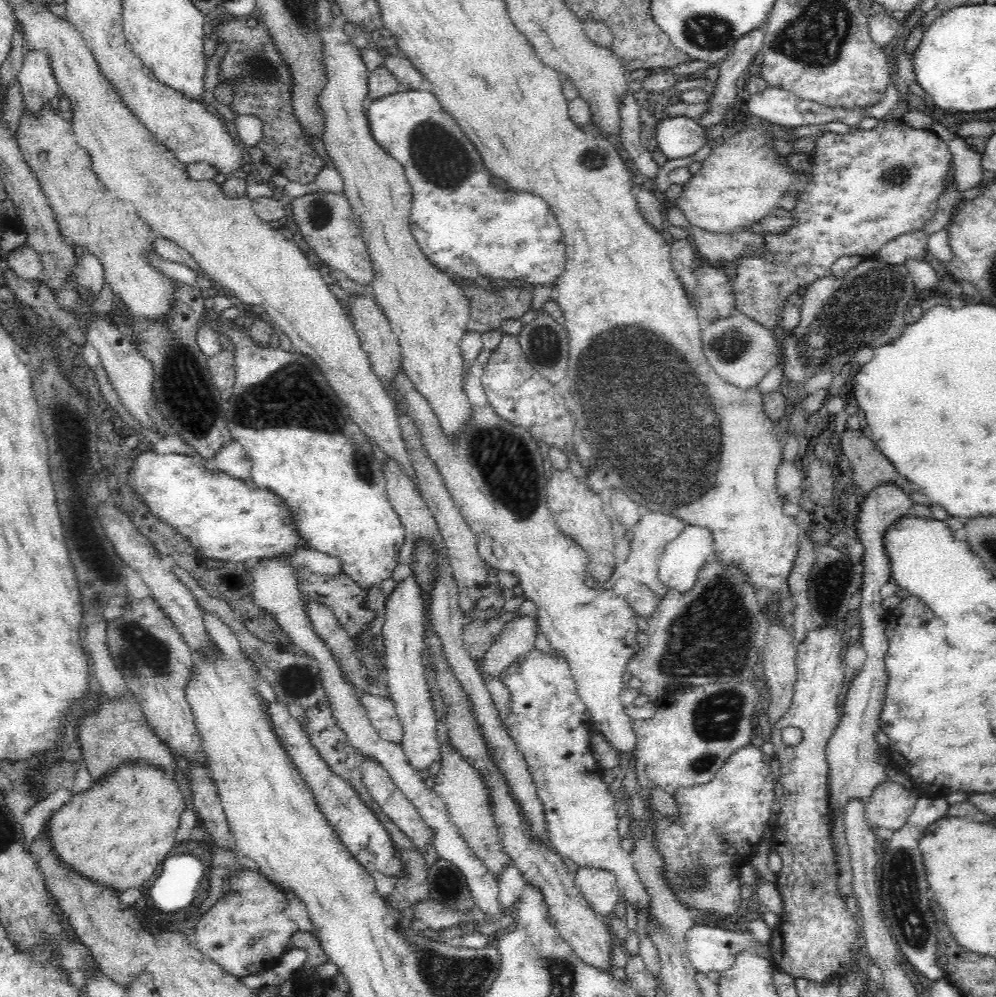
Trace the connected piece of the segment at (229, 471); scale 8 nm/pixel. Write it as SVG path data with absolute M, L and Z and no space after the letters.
M238 441L226 443L217 453L211 461L215 470L242 481L250 480L252 464Z

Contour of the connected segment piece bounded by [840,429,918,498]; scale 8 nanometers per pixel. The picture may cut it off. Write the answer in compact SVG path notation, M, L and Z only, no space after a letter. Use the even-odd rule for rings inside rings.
M846 429L840 443L842 451L854 470L854 485L862 490L862 496L866 496L866 492L870 492L872 488L884 482L893 482L907 494L915 498L918 496L908 490L910 484L907 484L906 479L894 471L892 464L875 447L867 431Z

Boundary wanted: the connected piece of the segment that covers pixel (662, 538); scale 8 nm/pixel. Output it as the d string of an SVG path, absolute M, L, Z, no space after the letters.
M648 512L640 515L640 519L630 532L630 556L623 564L616 563L611 579L600 587L608 591L611 586L622 576L628 576L642 585L646 585L649 589L659 596L663 597L666 594L667 587L659 582L659 566L658 556L666 550L666 545L670 544L671 540L676 540L677 536L684 531L685 526L688 525L685 520L677 518L677 516L662 516L662 512Z

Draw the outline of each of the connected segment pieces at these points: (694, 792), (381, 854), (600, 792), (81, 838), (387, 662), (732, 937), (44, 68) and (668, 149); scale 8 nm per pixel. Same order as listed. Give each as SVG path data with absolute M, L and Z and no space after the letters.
M754 744L738 748L710 782L692 788L679 788L675 792L679 819L670 820L666 816L658 818L654 822L654 844L665 860L663 870L666 881L684 907L716 914L734 914L745 902L741 898L741 886L730 866L750 860L755 853L762 831L768 826L770 808L774 805L777 793L770 765L764 761L761 747Z
M276 698L266 702L266 715L270 718L270 727L273 728L282 748L288 753L290 760L312 791L322 814L340 837L343 846L347 846L352 856L355 856L355 859L368 871L377 871L388 879L400 877L403 874L404 865L400 858L394 855L394 845L388 836L388 831L382 827L378 817L360 800L350 784L342 777L332 773L330 767L308 740L308 735L301 722L290 714L286 702Z
M532 648L522 654L521 663L513 663L504 669L499 679L512 696L510 700L509 735L525 756L529 771L533 775L538 801L542 803L542 815L546 820L546 835L549 845L560 856L566 856L578 868L606 870L616 877L620 896L633 908L649 910L649 897L634 868L630 853L621 847L618 837L617 799L608 785L602 781L602 769L594 760L588 746L588 732L593 730L590 715L584 701L578 695L575 680L562 655L553 658L550 654Z
M130 763L130 766L122 764L120 768L106 775L104 780L94 784L88 792L78 794L77 786L70 802L52 815L45 834L46 839L50 840L54 855L64 860L68 867L74 864L75 872L82 872L82 876L94 876L94 880L98 880L96 884L122 893L129 889L144 891L144 888L147 888L153 878L158 875L164 859L173 851L174 838L176 838L180 814L183 811L184 798L176 782L170 780L162 768L156 768L150 764L144 766L144 763Z
M410 575L399 582L386 601L385 623L382 627L384 655L384 682L392 695L403 726L402 748L416 770L434 769L440 758L442 741L438 739L440 717L435 714L432 689L427 682L428 665L424 663L424 599L418 583Z
M701 923L692 926L686 933L686 955L693 964L697 972L724 972L729 969L734 963L736 958L742 952L757 952L757 956L762 958L772 958L770 953L770 944L761 944L758 942L752 932L747 934L747 931L734 932L729 930L722 930L712 924L702 925Z
M28 52L17 82L20 84L22 103L34 117L40 116L41 108L62 93L54 79L47 52Z
M685 116L666 117L654 125L658 146L667 160L690 156L706 143L704 129Z

